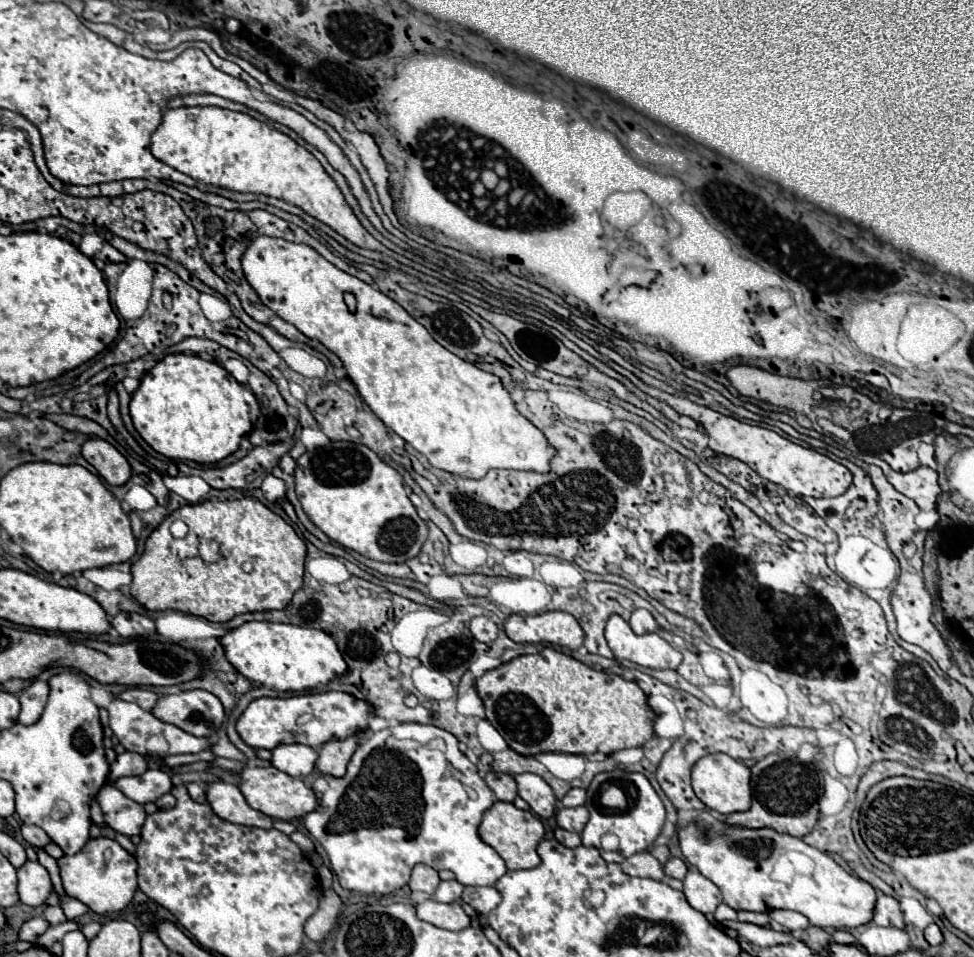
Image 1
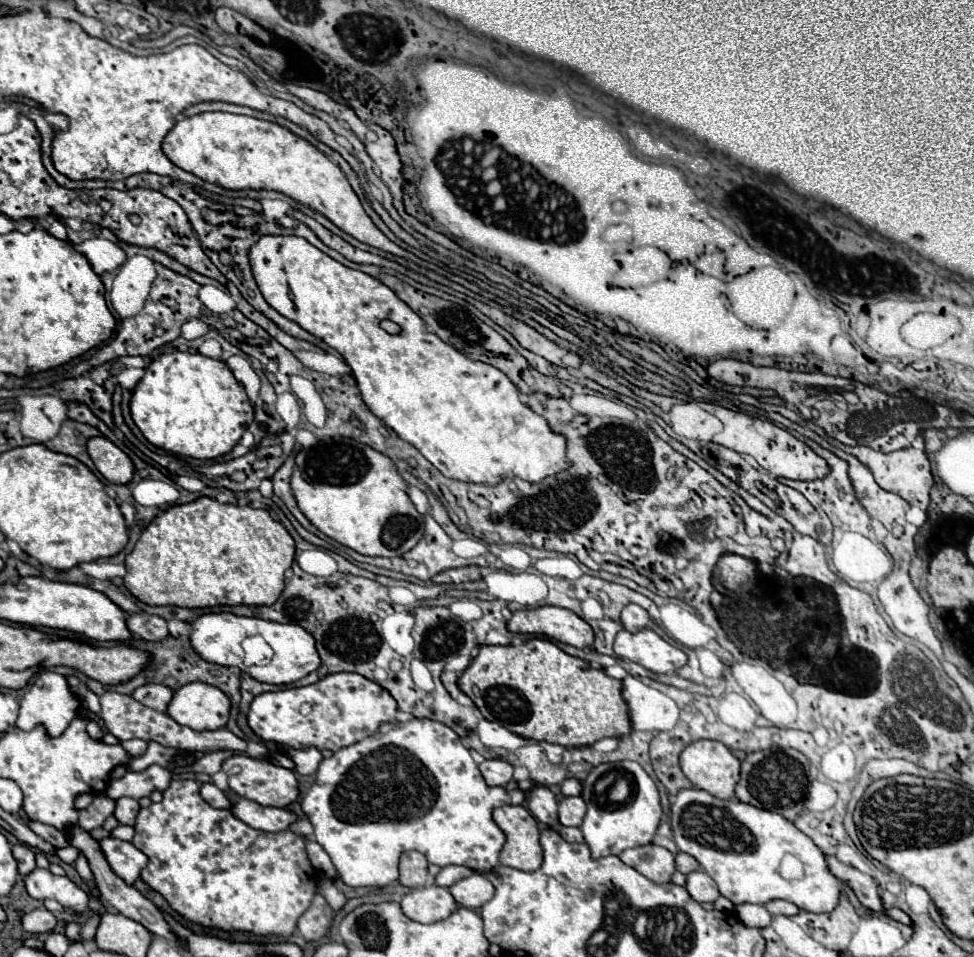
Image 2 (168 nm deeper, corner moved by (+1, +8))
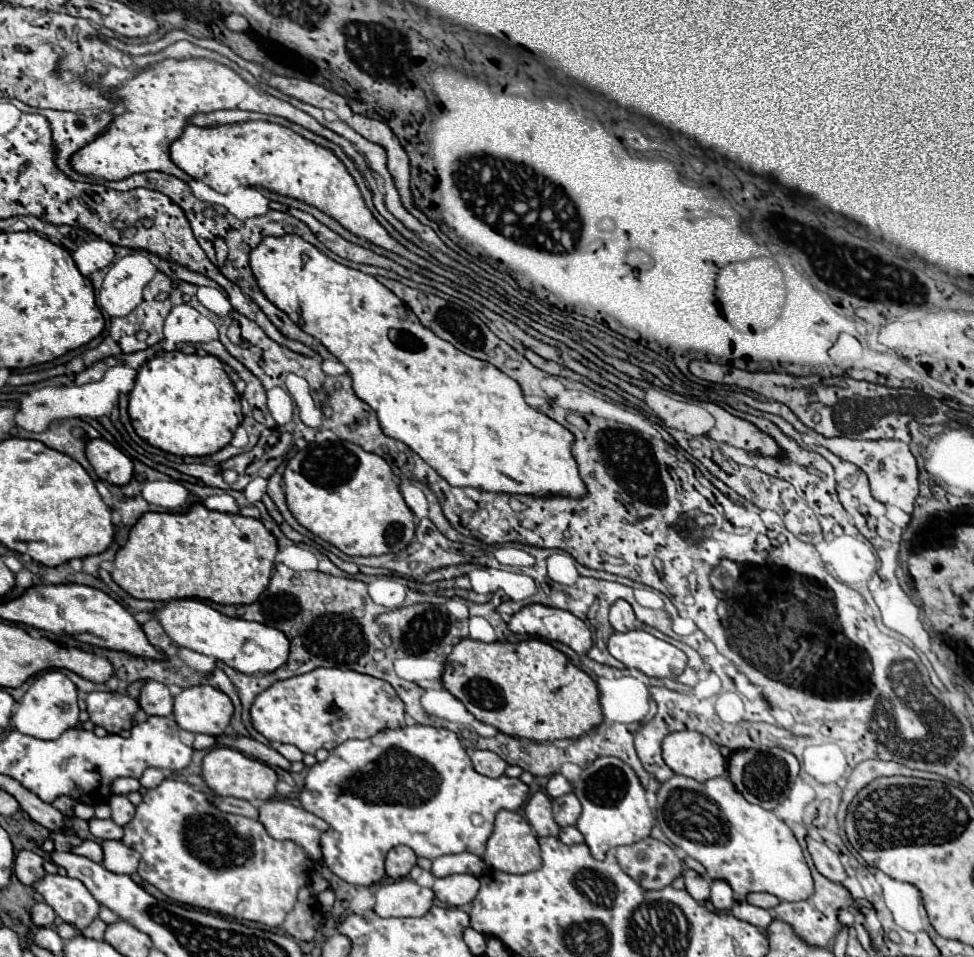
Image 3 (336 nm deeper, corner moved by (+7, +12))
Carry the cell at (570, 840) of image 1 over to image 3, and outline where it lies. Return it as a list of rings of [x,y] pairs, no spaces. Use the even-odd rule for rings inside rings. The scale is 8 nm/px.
[[[562,827],[558,837],[560,837],[560,841],[562,841],[562,843],[566,843],[566,845],[584,843],[584,837],[582,837],[582,833],[580,833],[576,827]]]

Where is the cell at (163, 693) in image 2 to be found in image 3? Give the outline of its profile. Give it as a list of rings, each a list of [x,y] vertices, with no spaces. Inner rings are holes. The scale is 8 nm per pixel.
[[[144,681],[138,697],[140,707],[148,715],[170,715],[172,713],[172,695],[164,683]]]

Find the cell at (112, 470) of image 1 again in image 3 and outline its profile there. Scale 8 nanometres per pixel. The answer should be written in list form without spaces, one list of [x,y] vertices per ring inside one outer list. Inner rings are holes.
[[[90,439],[86,443],[86,457],[102,481],[126,485],[132,479],[132,461],[104,439]]]

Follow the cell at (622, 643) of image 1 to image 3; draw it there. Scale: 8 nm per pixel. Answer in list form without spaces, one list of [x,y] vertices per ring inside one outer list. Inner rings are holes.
[[[642,629],[612,633],[608,651],[628,669],[638,669],[650,677],[678,677],[686,667],[686,655],[668,641],[662,641]]]

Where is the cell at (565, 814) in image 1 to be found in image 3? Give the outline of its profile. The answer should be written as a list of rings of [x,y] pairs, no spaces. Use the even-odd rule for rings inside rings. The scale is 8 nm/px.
[[[566,793],[558,799],[552,799],[552,805],[554,805],[554,819],[560,827],[576,825],[582,807],[580,807],[580,801],[574,793]]]

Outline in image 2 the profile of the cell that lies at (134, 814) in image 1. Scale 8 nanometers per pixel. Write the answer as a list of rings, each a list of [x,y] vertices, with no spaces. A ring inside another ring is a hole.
[[[122,797],[116,801],[116,819],[122,823],[122,825],[134,825],[136,823],[136,815],[140,811],[140,805],[136,799],[130,799],[130,797]]]

